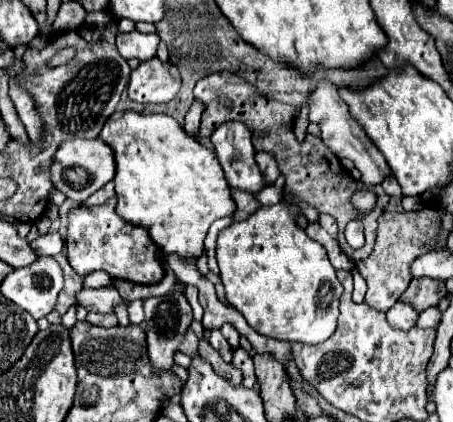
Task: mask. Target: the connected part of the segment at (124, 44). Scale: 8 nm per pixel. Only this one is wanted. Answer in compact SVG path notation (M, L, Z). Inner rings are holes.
M136 30L116 36L116 48L118 48L120 56L126 60L130 60L130 58L138 58L140 62L150 60L156 56L158 44L160 44L160 40L156 34L142 34Z

